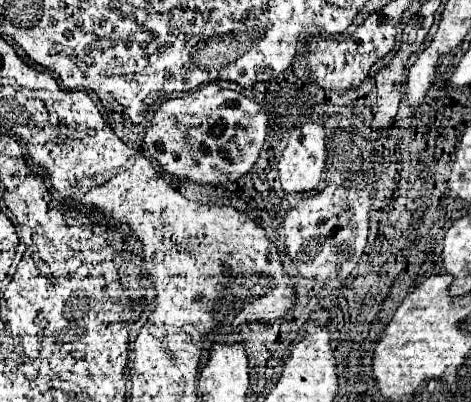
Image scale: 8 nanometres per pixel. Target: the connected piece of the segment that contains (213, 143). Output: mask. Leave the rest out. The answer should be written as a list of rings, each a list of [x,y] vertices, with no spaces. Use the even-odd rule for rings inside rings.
[[[215,83],[201,85],[193,95],[167,99],[159,105],[143,133],[143,149],[159,167],[195,183],[237,181],[257,161],[267,135],[267,115],[241,92],[222,89]]]

